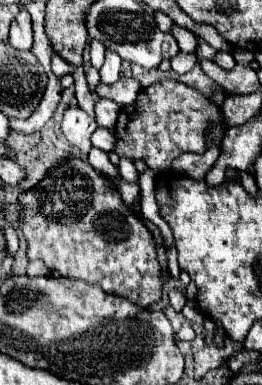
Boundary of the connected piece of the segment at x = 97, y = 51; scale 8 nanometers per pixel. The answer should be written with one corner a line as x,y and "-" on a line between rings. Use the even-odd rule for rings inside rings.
93,40
91,42
91,52
89,52
89,56
91,56
91,64
99,70
101,66
103,66
103,44
99,42
99,40

